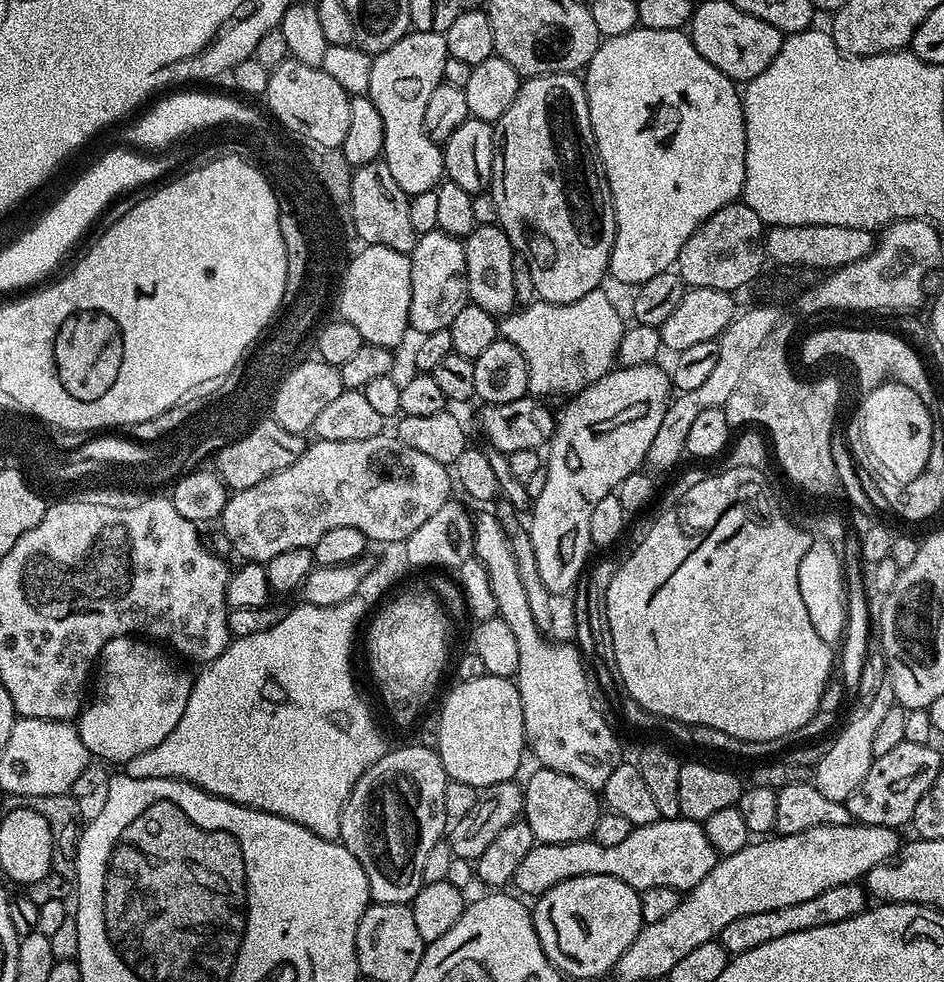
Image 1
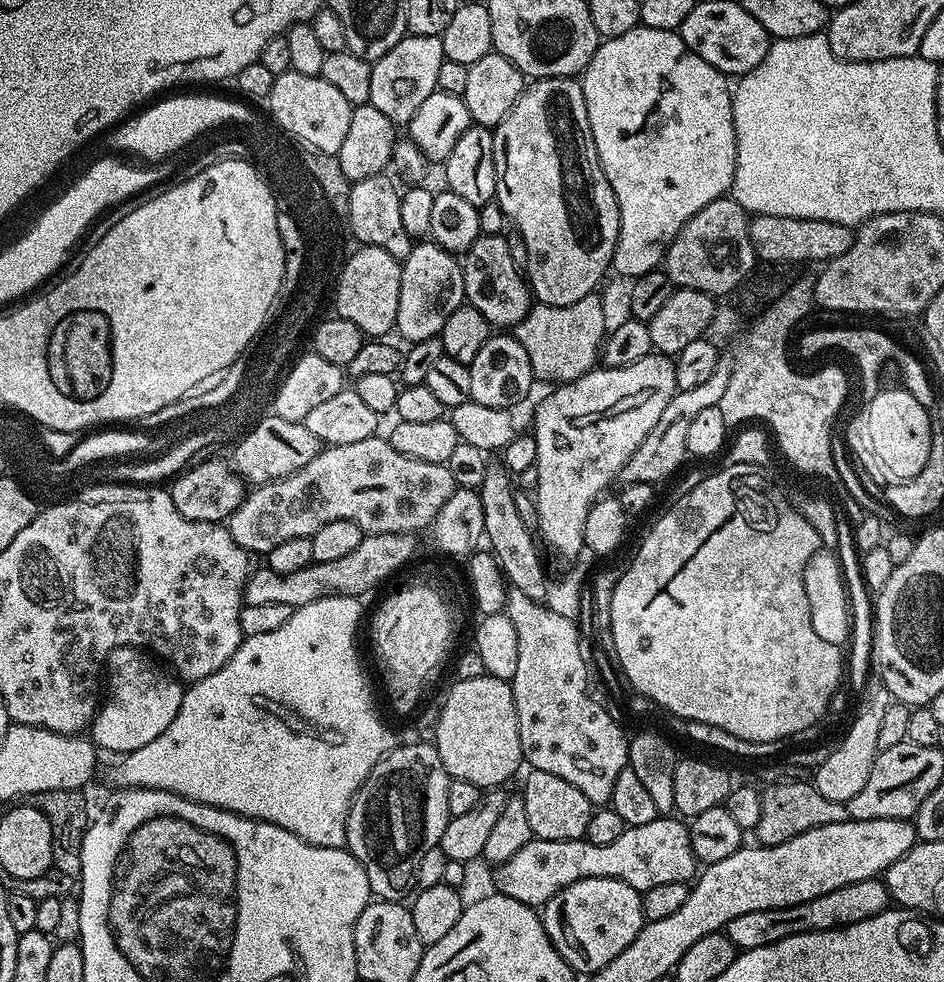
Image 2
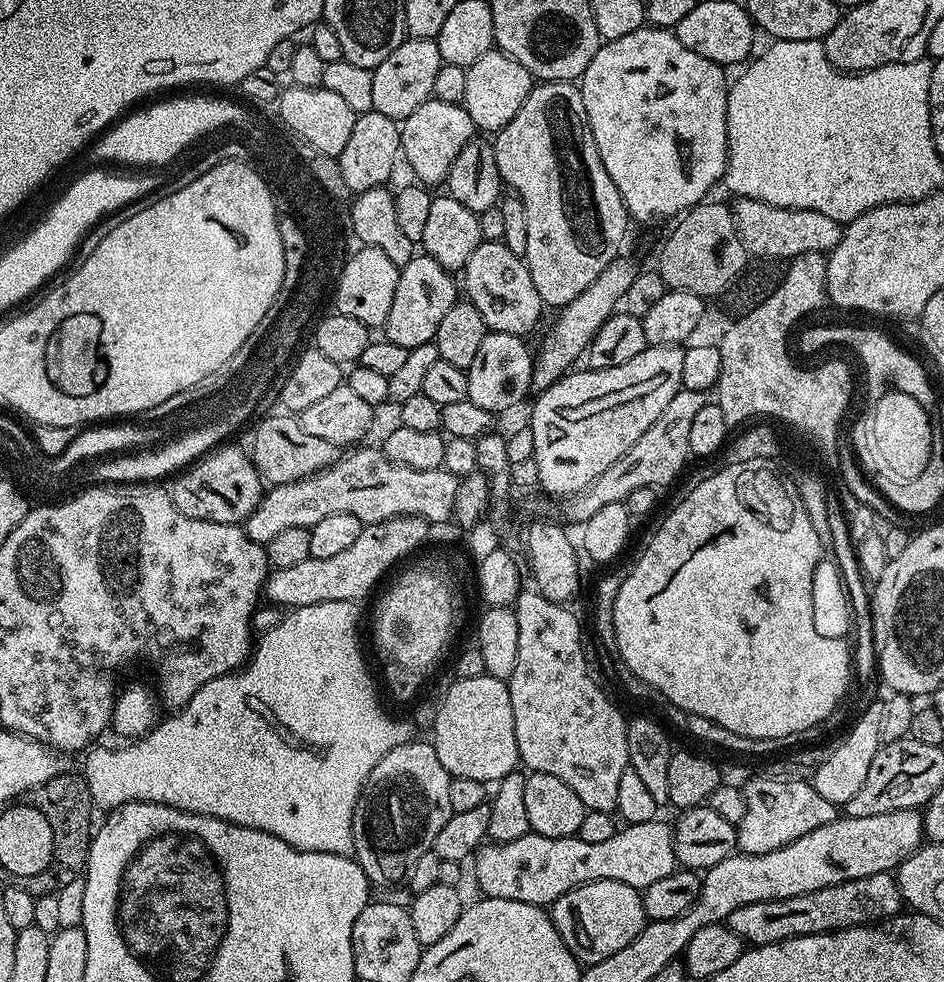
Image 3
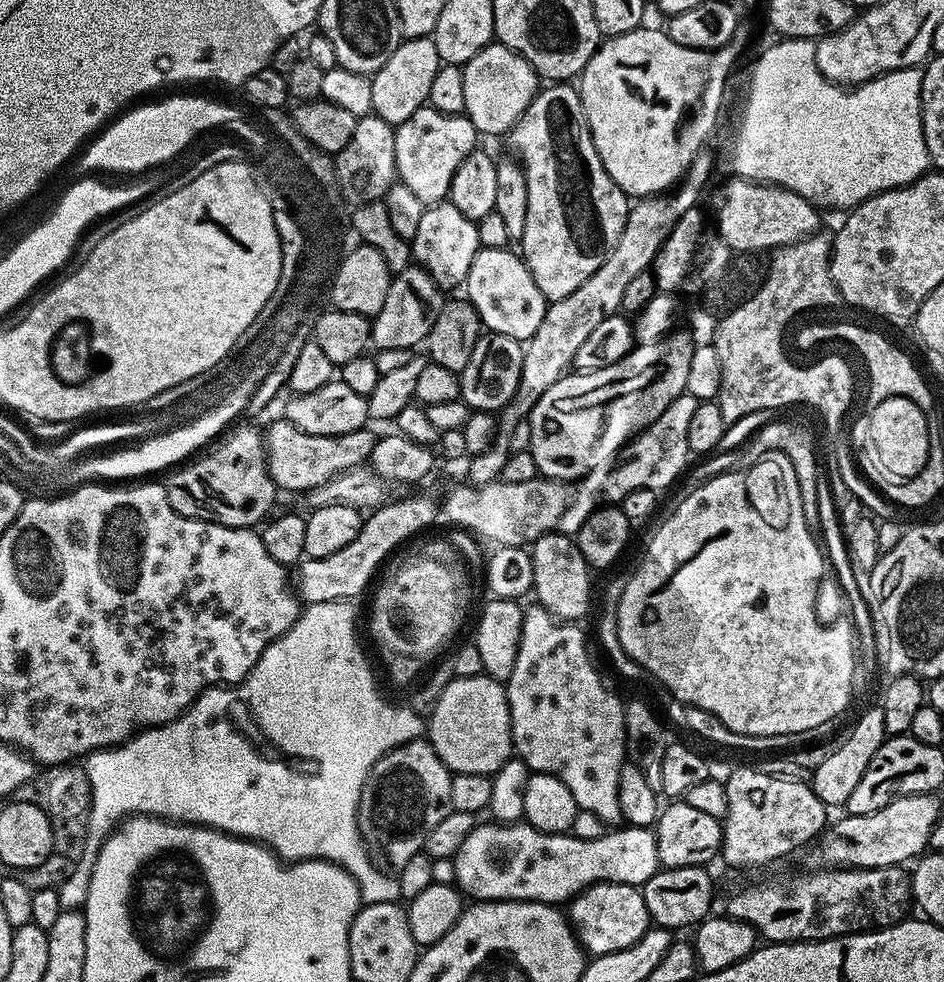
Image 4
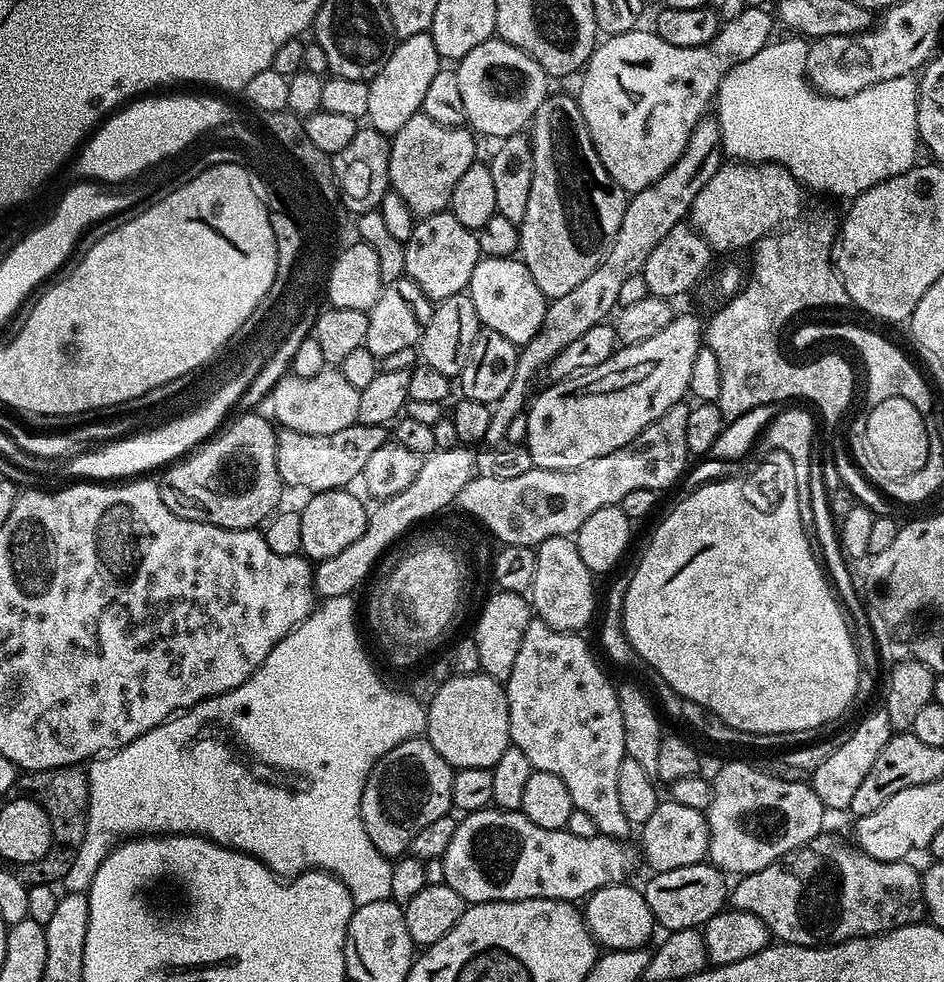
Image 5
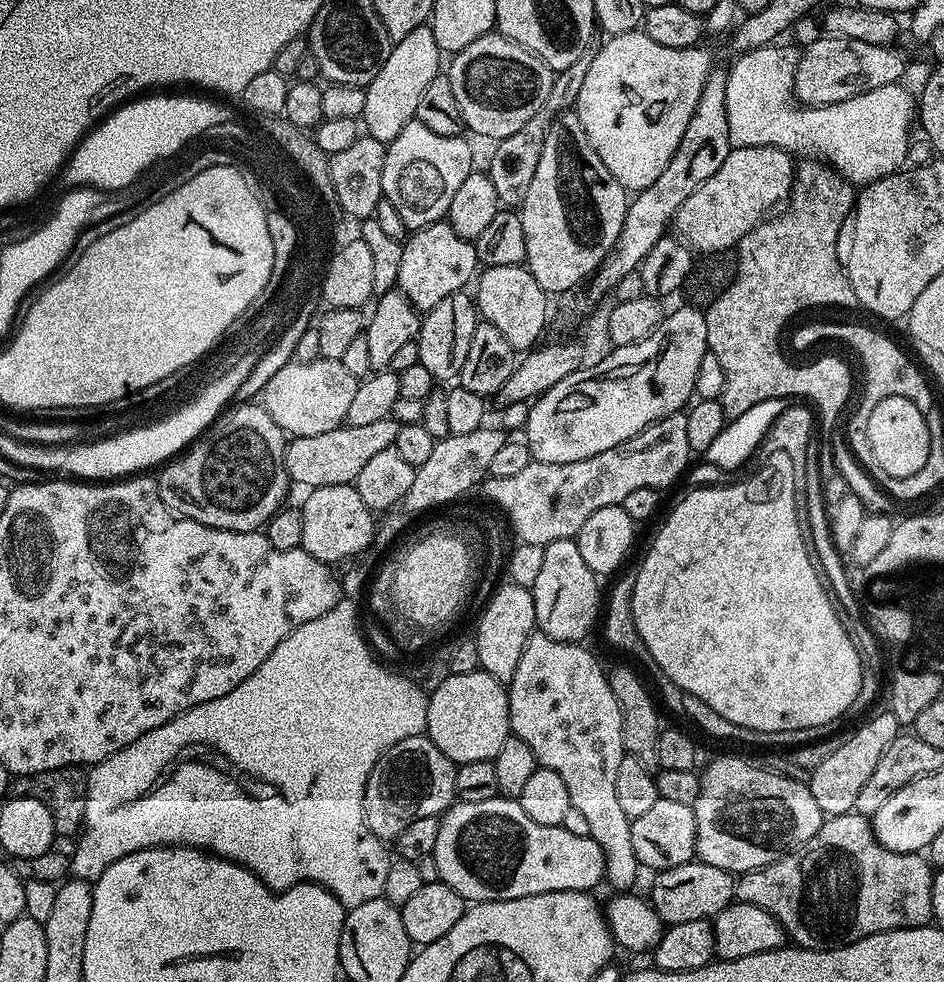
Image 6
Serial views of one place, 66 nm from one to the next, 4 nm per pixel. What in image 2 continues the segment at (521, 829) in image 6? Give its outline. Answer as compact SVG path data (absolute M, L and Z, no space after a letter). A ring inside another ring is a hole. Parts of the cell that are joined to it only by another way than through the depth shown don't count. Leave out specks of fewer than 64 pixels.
M657 818L654 822L646 822L646 826L625 827L624 833L614 842L609 842L607 846L594 846L585 839L554 842L533 838L526 846L522 846L522 850L518 850L518 854L514 854L495 869L495 891L501 896L509 896L523 904L542 906L550 898L554 898L554 894L558 894L563 888L582 878L614 878L634 886L641 894L654 886L666 886L666 882L688 884L698 872L698 861L690 846L688 824L680 818L668 819L672 818Z

